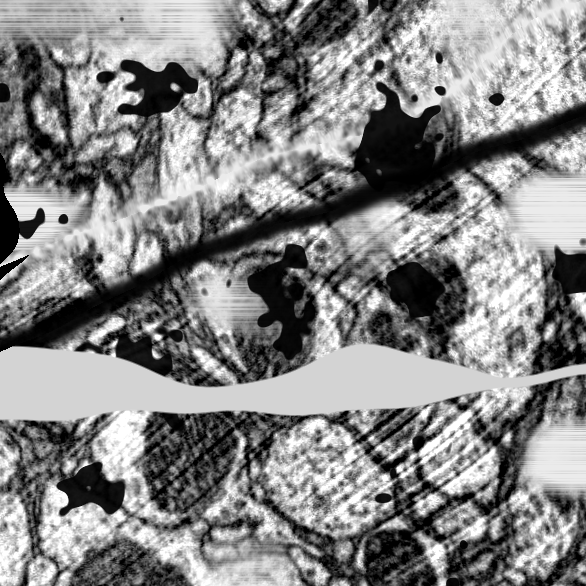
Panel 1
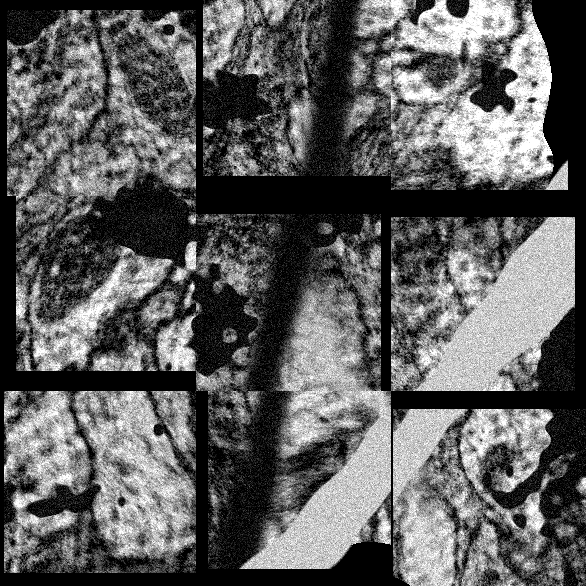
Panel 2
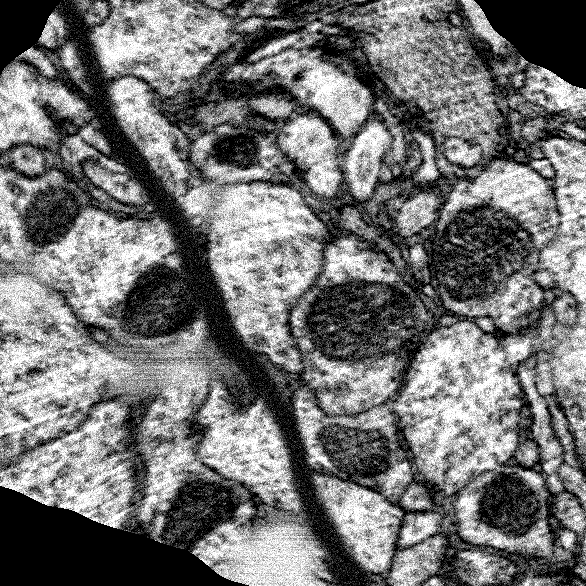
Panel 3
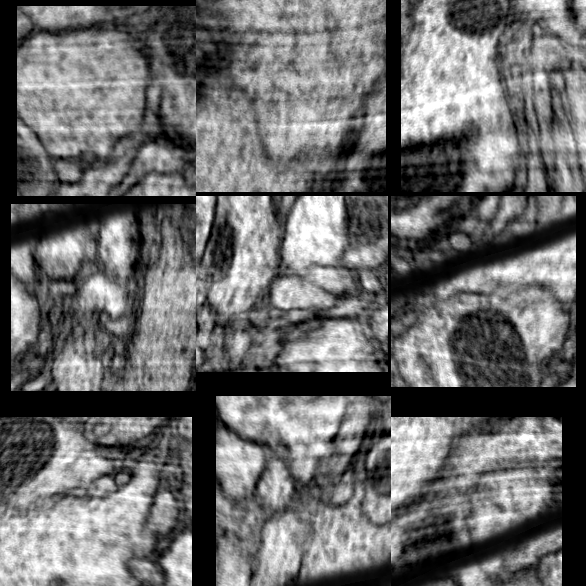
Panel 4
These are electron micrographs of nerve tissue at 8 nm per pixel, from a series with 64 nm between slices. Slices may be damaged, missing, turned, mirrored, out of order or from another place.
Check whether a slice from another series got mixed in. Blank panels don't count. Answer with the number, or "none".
2

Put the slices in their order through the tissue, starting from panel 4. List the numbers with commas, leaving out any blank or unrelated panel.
4, 3, 1

